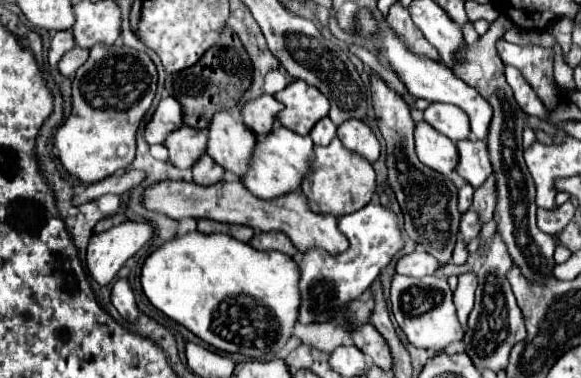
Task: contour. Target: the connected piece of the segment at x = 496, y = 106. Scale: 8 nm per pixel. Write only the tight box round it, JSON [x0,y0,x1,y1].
[453,17,561,281]

